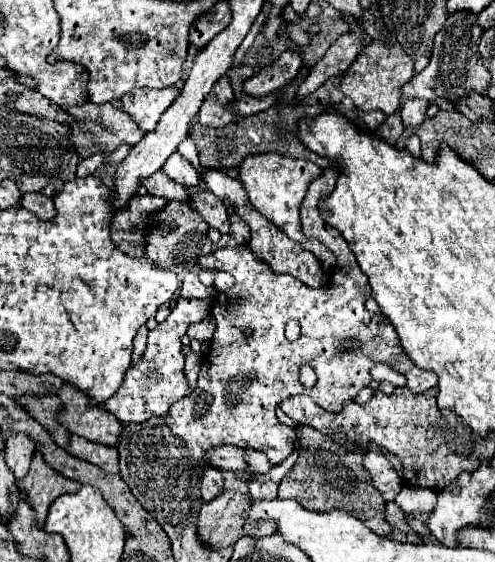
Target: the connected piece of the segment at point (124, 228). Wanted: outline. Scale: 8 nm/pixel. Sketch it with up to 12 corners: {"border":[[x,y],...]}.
{"border":[[134,196],[110,224],[112,242],[144,256],[144,224],[166,206],[160,196]]}

